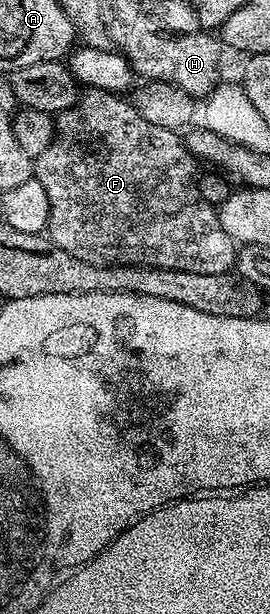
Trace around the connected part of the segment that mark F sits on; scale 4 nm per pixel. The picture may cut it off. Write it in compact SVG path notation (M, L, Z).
M87 88L75 101L75 105L58 113L55 120L55 140L46 148L40 156L33 160L33 178L45 186L45 194L49 197L49 222L45 233L48 240L52 240L65 254L73 254L73 258L81 258L81 262L96 264L102 268L113 268L116 264L138 266L140 268L160 268L161 270L185 270L189 274L221 274L230 272L235 267L235 253L237 245L219 221L216 205L205 202L201 198L199 178L200 165L195 155L187 149L184 137L173 130L165 130L161 126L153 126L146 118L135 109L134 103L123 101L122 95Z

